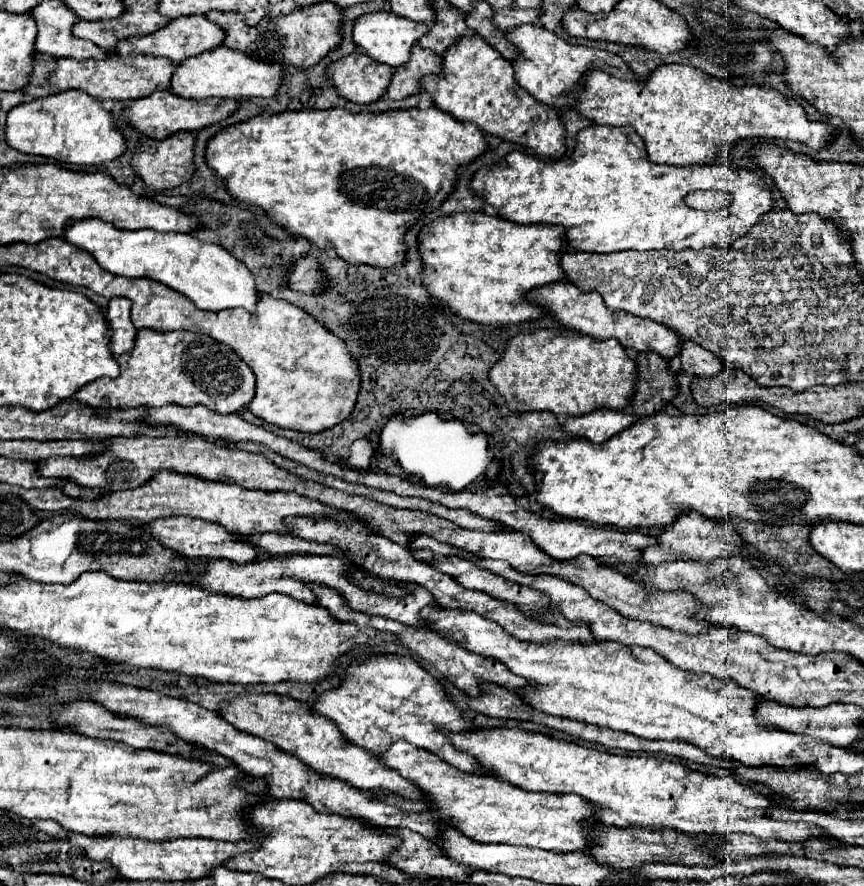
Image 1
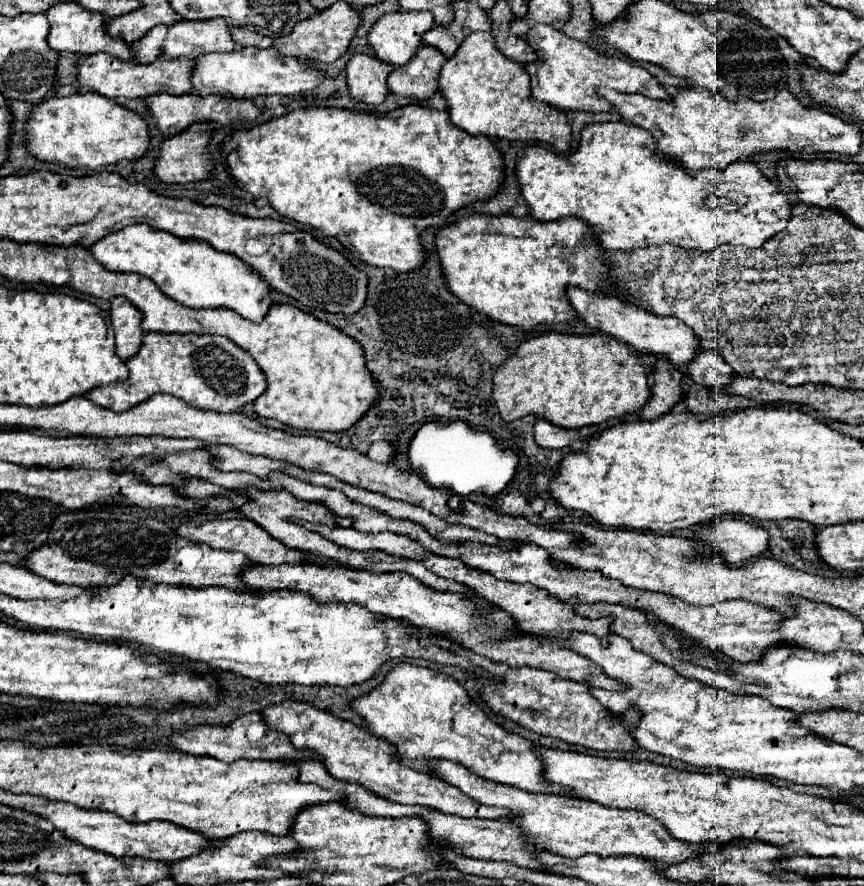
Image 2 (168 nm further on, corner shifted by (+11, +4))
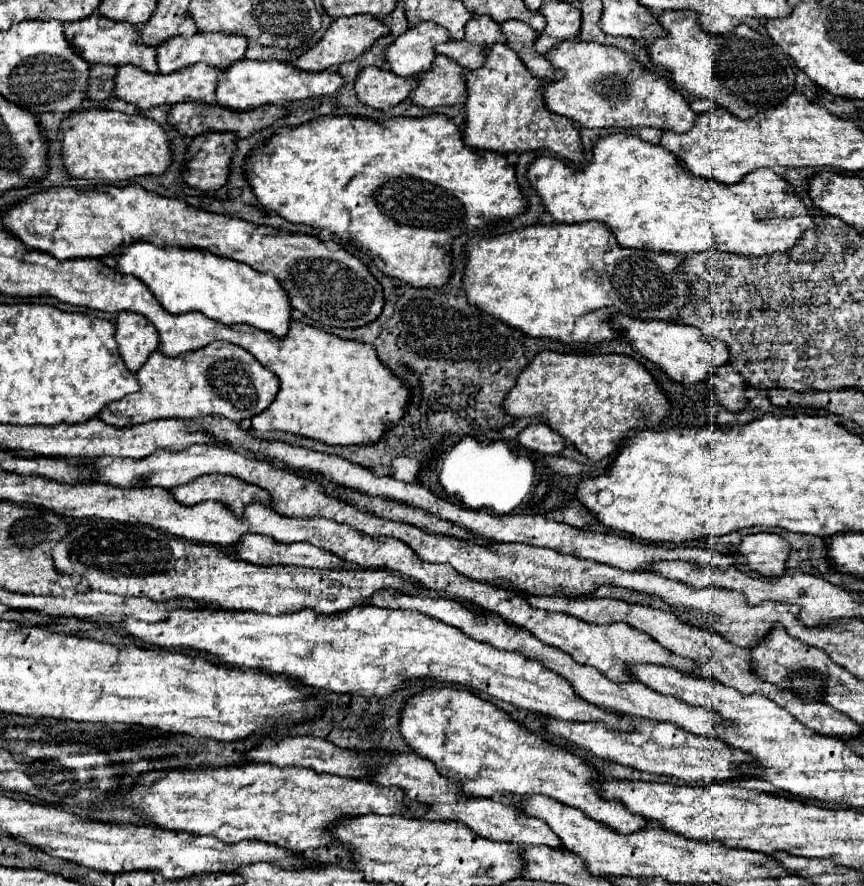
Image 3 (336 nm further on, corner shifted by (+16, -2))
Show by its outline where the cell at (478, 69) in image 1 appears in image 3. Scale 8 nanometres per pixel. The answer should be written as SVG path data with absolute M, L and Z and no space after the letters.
M490 45L484 65L480 69L466 71L464 79L468 99L464 103L466 117L462 125L462 139L468 147L496 153L546 149L574 163L580 163L584 159L578 127L570 119L554 115L542 105L542 97L538 95L540 79L528 73L524 63L512 53L512 49L508 49L508 45Z

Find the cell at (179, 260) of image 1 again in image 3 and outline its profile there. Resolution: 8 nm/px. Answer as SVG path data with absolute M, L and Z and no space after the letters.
M136 241L116 255L116 269L144 281L168 313L180 315L200 311L220 323L248 323L274 335L288 333L292 307L286 291L280 287L274 275L258 273L246 263L222 259L214 253L204 253L198 249L156 247L146 241Z

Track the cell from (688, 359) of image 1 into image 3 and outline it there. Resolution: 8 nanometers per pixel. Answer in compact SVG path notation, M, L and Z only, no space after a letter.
M730 365L718 367L716 373L708 379L708 383L712 387L712 393L720 401L720 405L724 405L728 411L744 409L744 405L746 405L746 397L744 397L746 383L734 369L730 369Z

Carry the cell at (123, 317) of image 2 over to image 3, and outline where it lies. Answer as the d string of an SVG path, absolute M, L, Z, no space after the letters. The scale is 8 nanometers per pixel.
M120 311L116 319L116 343L126 367L136 373L148 355L158 349L158 333L140 313Z

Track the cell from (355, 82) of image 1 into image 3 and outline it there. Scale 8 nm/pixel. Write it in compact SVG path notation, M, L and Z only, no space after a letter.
M366 67L356 77L356 97L374 109L390 109L402 103L416 87L414 77L398 77L392 71Z

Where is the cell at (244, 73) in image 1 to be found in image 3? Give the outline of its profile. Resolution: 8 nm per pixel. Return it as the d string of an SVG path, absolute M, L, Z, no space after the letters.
M240 59L232 63L228 69L222 69L218 75L218 85L216 85L216 101L222 107L244 111L244 109L256 109L266 103L274 105L286 105L296 99L308 99L316 95L330 95L342 85L340 77L336 71L320 71L320 73L310 73L304 69L296 69L290 63L282 61L250 61L250 59Z

